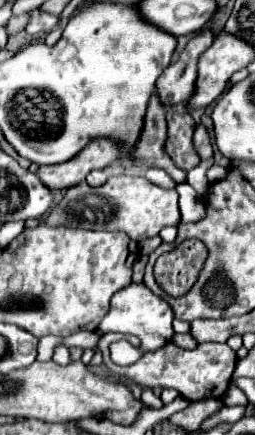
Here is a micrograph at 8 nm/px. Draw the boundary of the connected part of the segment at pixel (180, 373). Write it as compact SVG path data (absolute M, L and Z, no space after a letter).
M104 334L98 342L98 348L104 356L104 364L120 374L120 376L128 376L132 378L136 384L140 384L142 388L174 388L178 390L186 400L202 400L202 398L222 398L224 392L228 390L230 378L234 374L236 368L236 352L228 346L228 344L198 344L194 350L184 350L178 348L174 344L166 344L154 352L146 352L136 364L132 366L116 366L110 360L108 354L108 346L116 340L128 340L132 346L140 346L136 336L128 336L128 334Z

